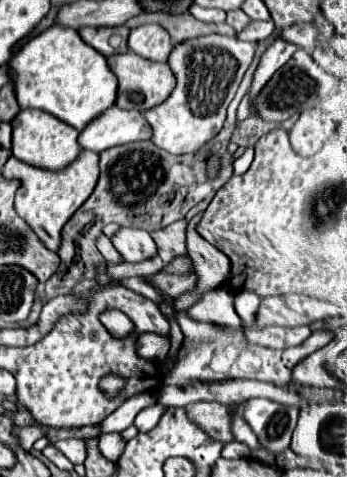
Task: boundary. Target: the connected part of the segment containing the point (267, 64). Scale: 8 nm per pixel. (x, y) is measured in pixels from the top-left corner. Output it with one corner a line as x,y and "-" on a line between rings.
276,38
276,42
270,46
270,50
266,50
266,54
262,56
262,60
260,60
260,64
254,72
254,82
250,86
250,114
252,116
256,116
256,110
252,106
254,98
260,94
262,86
266,86
266,82
272,78
272,74
292,58
292,54
296,50
298,50
296,46
290,46
288,42
282,42
282,38

